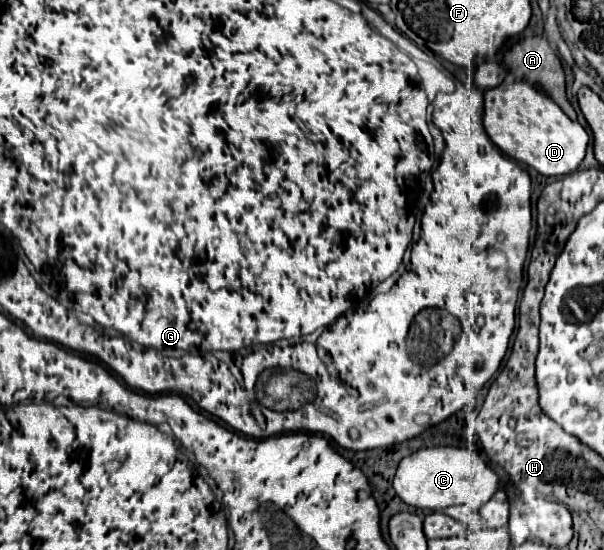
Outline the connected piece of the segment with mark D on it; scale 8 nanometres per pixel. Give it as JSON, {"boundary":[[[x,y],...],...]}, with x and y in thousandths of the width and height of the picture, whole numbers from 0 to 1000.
{"boundary":[[[838,145],[831,156],[801,167],[800,229],[838,284],[868,295],[901,320],[934,320],[955,309],[974,265],[974,244],[957,222],[947,222],[914,178],[858,145]]]}

